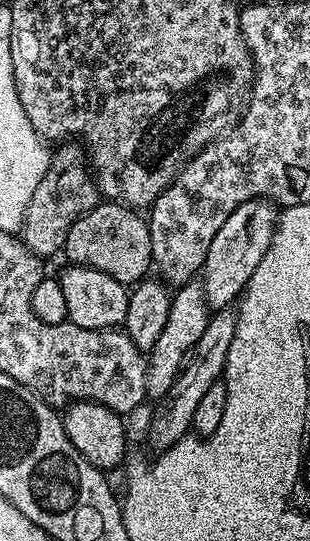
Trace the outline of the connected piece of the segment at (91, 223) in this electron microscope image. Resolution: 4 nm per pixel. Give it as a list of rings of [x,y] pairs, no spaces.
[[[110,200],[100,201],[88,214],[81,216],[69,228],[69,236],[65,247],[65,254],[71,257],[70,261],[76,266],[88,266],[97,272],[105,272],[105,276],[113,276],[113,280],[124,284],[138,284],[148,277],[147,269],[152,269],[151,261],[151,237],[147,227],[148,219],[143,218],[142,213],[136,212],[126,204],[112,202]]]

